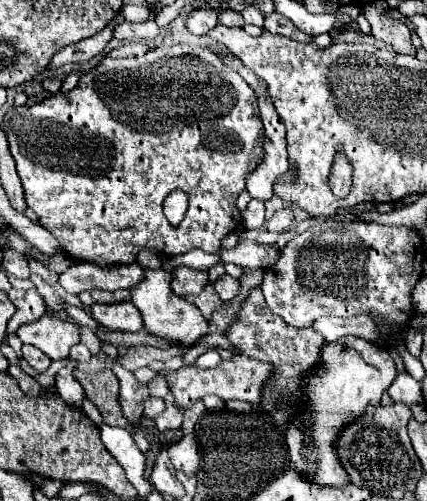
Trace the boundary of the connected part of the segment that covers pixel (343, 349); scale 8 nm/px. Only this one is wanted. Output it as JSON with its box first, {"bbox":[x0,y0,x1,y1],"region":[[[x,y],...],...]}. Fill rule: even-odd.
{"bbox":[287,335,395,485],"region":[[[353,335],[327,343],[321,373],[317,373],[317,377],[309,377],[309,391],[303,399],[303,411],[307,415],[303,415],[303,421],[295,419],[287,427],[289,457],[297,471],[305,473],[309,479],[315,479],[319,485],[349,483],[337,455],[331,449],[333,441],[349,421],[357,419],[357,415],[365,411],[367,405],[377,405],[381,401],[381,395],[389,389],[395,377],[395,361],[387,349]]]}

